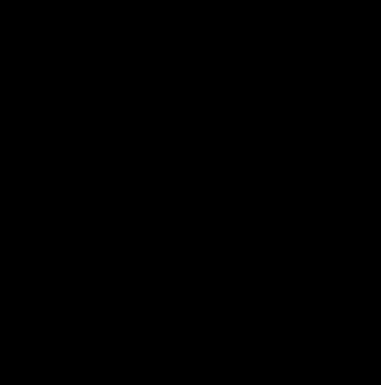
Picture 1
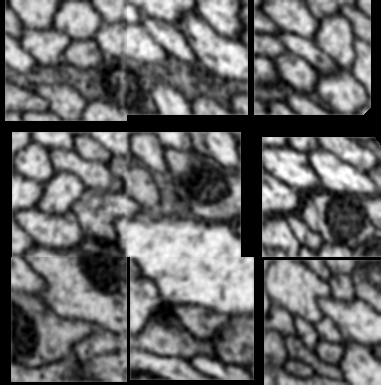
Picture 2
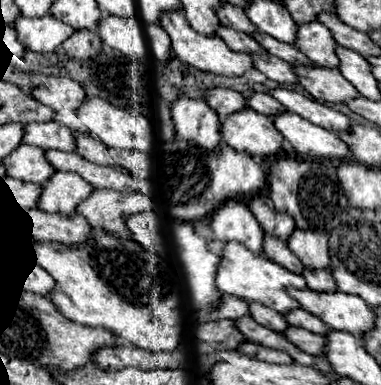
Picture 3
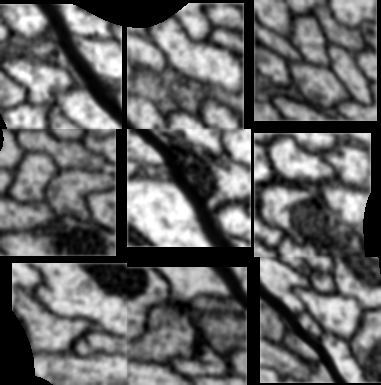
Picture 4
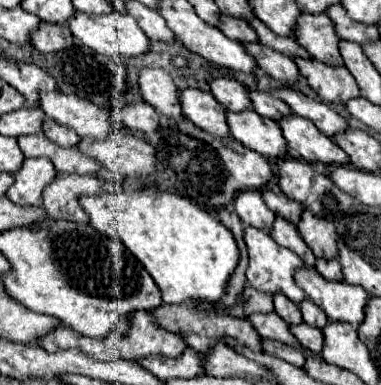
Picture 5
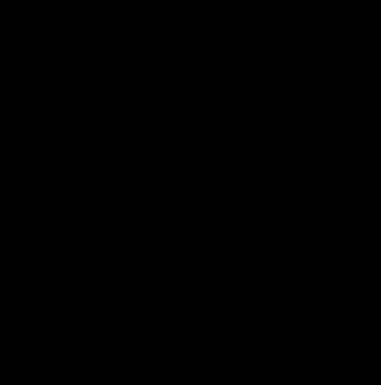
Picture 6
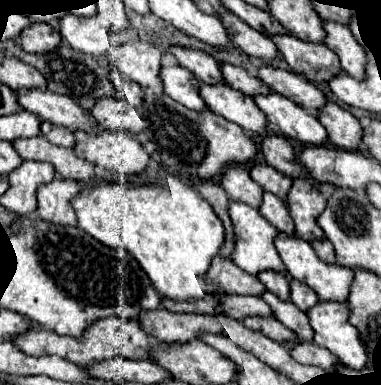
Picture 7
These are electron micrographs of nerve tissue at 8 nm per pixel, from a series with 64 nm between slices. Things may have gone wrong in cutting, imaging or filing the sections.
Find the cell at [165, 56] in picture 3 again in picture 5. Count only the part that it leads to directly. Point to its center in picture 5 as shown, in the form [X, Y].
[154, 26]

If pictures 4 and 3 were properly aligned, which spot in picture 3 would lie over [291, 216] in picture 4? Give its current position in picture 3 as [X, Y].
[297, 191]

